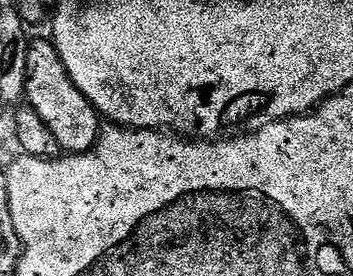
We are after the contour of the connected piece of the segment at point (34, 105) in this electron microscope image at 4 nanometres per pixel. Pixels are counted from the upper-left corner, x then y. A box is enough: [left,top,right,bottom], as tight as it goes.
[25,40,103,155]

